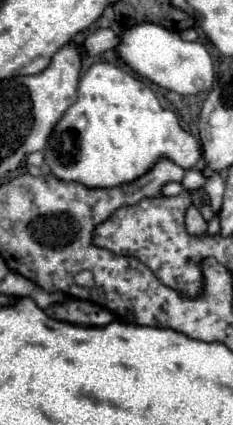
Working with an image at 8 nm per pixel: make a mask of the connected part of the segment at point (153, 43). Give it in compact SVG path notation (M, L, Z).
M134 25L132 29L124 29L120 33L120 43L114 47L120 59L144 79L166 87L170 91L182 95L198 95L212 87L214 83L214 63L202 43L190 43L180 37L180 33L172 33L162 25Z

